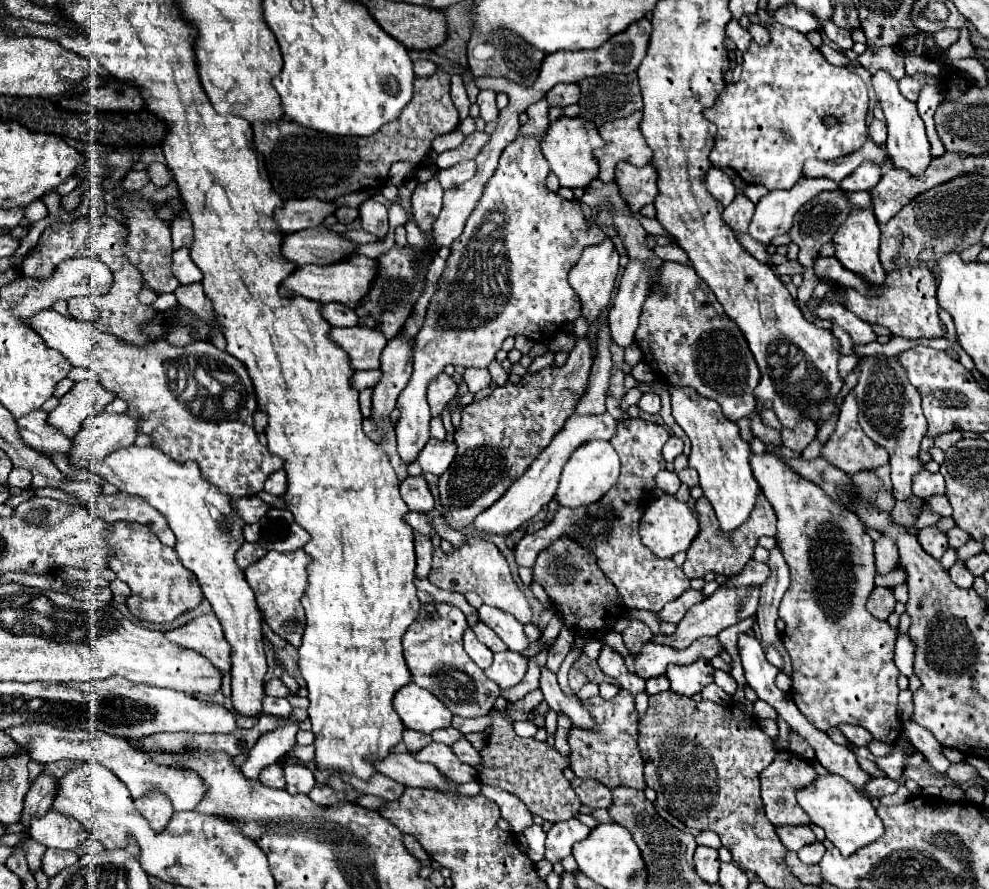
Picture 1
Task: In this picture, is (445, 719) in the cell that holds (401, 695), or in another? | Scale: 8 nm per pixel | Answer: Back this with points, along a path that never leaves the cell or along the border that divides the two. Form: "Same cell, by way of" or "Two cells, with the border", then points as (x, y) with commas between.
Same cell, by way of (431, 719)

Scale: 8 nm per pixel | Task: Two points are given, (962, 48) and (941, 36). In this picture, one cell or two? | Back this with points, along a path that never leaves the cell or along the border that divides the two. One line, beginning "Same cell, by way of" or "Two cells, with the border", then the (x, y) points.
Two cells, with the border (946, 50), (947, 48), (950, 48), (950, 45), (955, 44), (955, 42), (957, 42), (957, 40), (959, 39), (959, 28)

